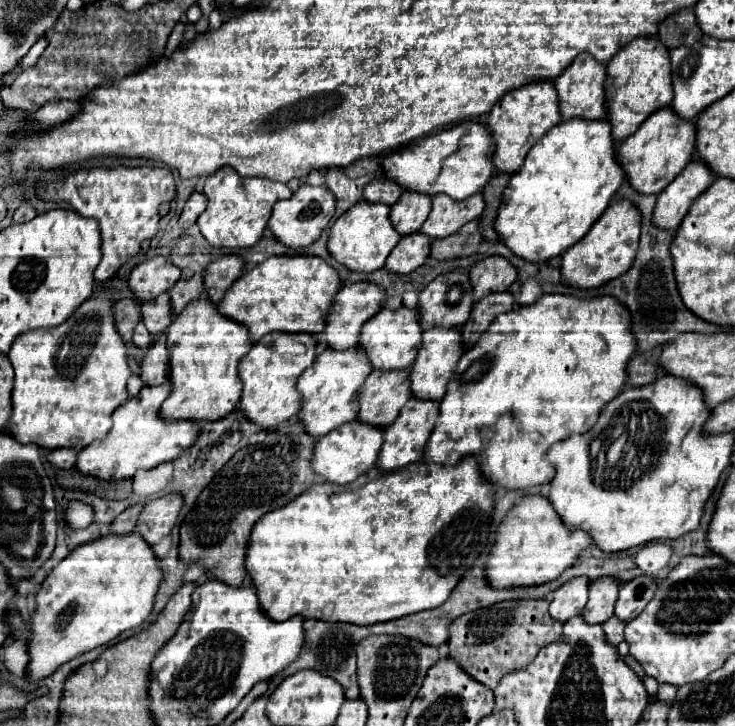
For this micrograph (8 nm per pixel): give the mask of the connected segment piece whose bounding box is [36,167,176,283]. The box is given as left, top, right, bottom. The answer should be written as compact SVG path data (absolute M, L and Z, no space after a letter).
M96 167L96 169L80 169L76 175L66 177L64 181L56 183L36 183L38 195L44 201L68 201L82 217L92 217L100 221L102 233L102 261L94 271L96 281L106 281L116 275L116 271L126 263L128 257L134 257L140 251L142 241L152 239L158 233L160 223L160 205L170 203L176 197L176 183L174 175L166 167Z

